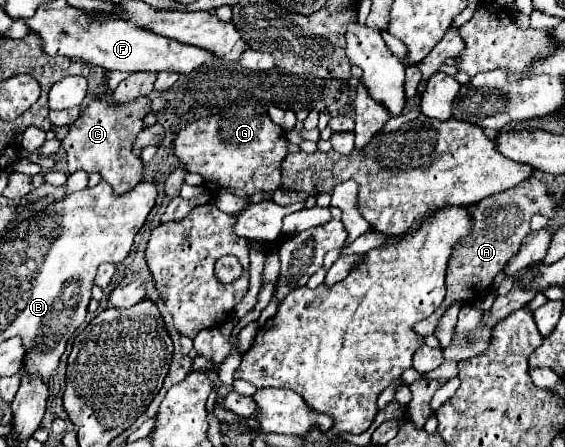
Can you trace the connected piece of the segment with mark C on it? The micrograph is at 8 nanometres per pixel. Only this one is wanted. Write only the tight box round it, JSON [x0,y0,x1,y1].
[63,96,149,194]

